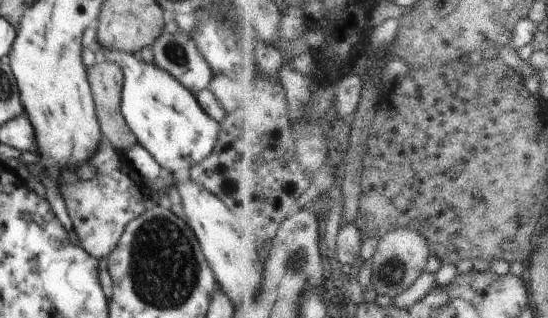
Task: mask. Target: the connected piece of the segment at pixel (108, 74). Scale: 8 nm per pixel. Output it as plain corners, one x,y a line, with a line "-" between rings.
101,58
96,64
86,68
86,74
103,140
109,141
115,149
128,151
138,141
128,128
120,110
124,84
122,67
111,60

